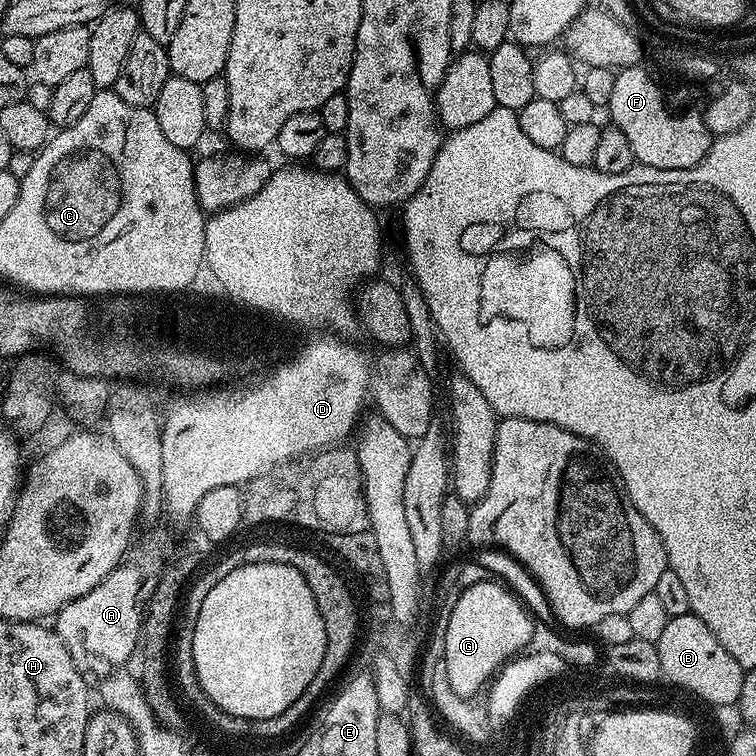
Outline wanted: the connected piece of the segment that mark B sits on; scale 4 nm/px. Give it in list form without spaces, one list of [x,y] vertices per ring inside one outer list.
[[[696,616],[671,617],[666,622],[666,630],[662,630],[662,638],[658,638],[655,645],[658,658],[662,658],[662,667],[668,669],[671,679],[680,680],[680,684],[687,688],[696,688],[696,692],[708,696],[708,700],[726,702],[729,706],[739,701],[745,669]]]

